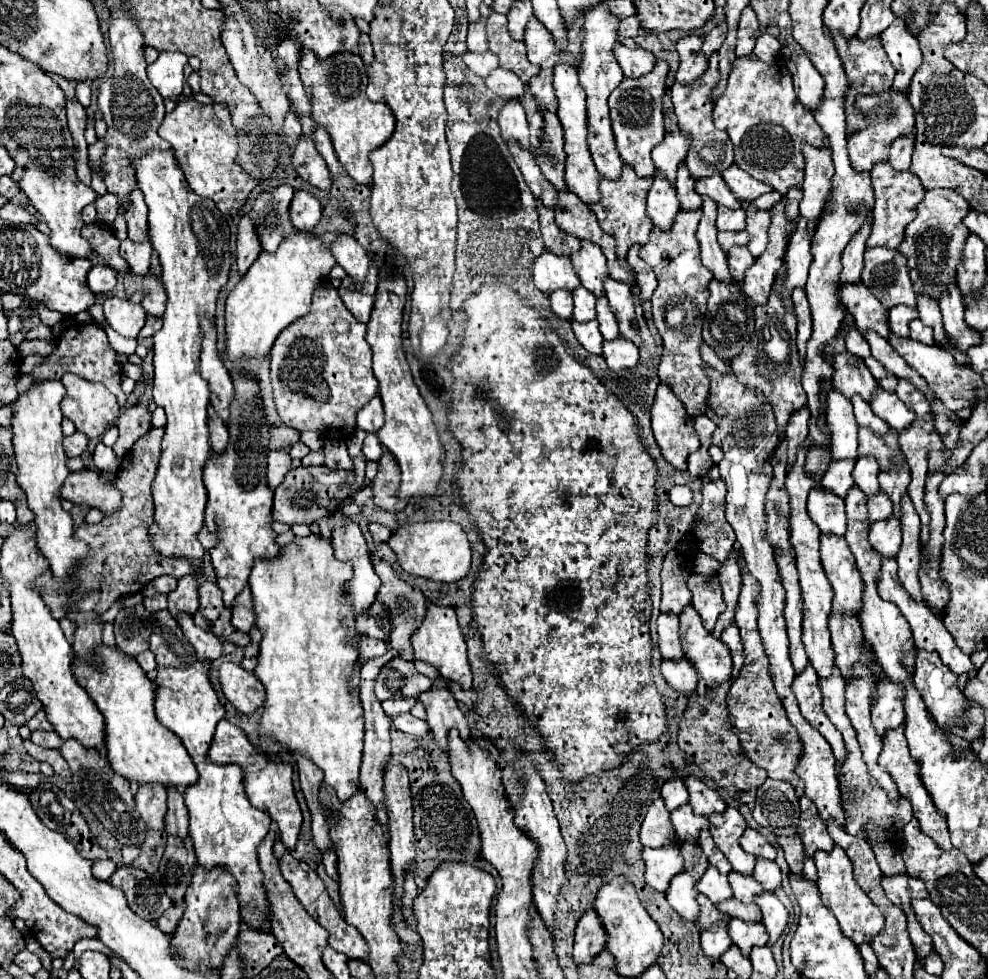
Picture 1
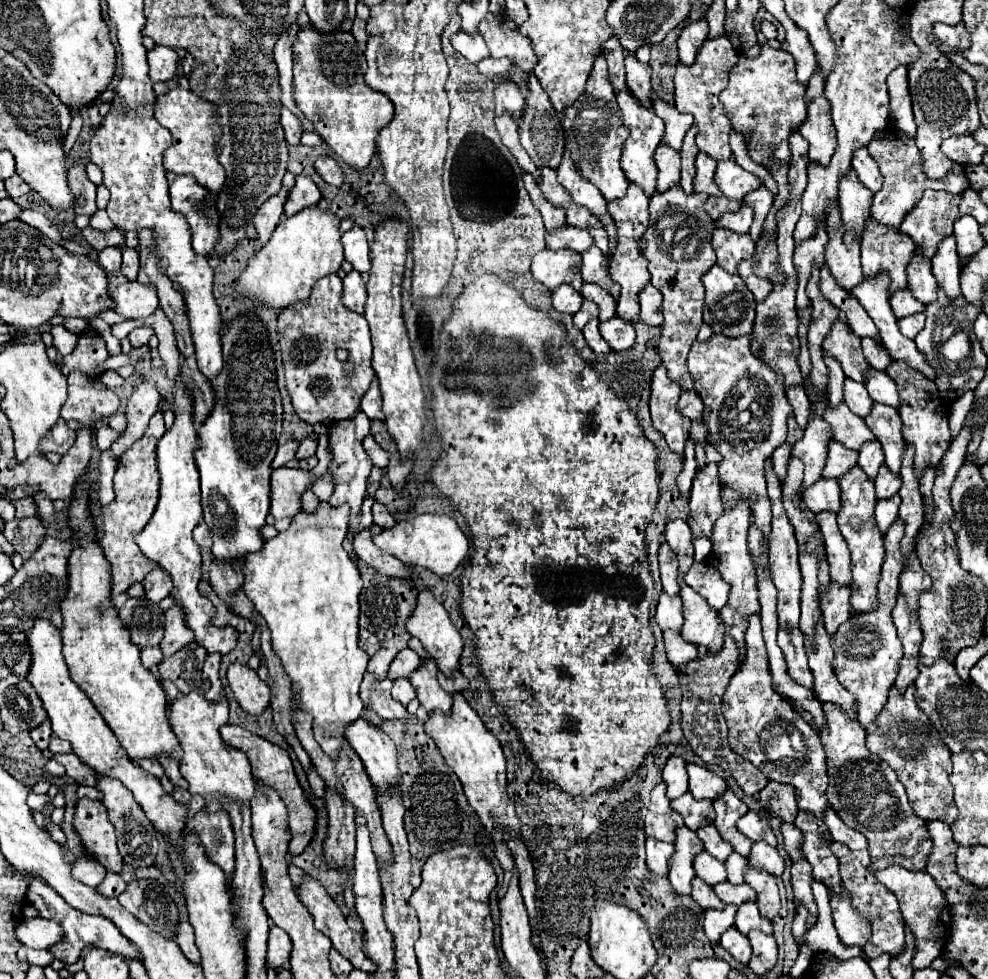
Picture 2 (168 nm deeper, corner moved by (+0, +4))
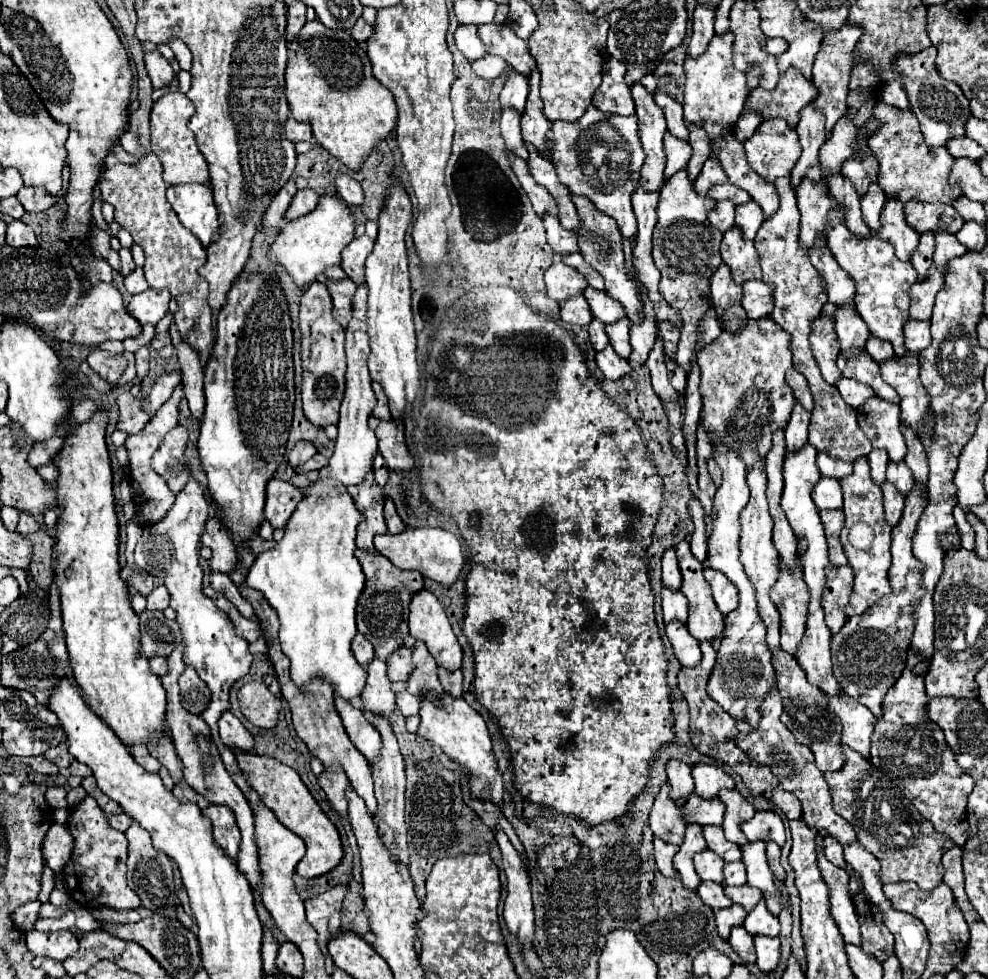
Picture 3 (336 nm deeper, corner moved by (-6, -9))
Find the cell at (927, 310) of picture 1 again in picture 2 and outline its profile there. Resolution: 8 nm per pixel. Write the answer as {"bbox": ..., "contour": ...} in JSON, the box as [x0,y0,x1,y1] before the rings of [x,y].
{"bbox":[907,254,937,304],"contour":[[[913,254],[913,260],[907,268],[907,280],[913,296],[923,304],[929,304],[937,298],[937,280],[931,274],[929,260],[921,260],[917,254]]]}

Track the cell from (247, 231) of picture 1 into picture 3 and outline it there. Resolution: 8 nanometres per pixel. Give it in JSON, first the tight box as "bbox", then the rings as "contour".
{"bbox":[263,179,297,231],"contour":[[[291,179],[287,185],[283,185],[283,189],[279,191],[279,197],[275,197],[275,201],[271,201],[271,205],[267,209],[267,217],[263,217],[263,227],[267,231],[271,231],[271,229],[279,231],[279,227],[283,223],[283,217],[285,217],[289,205],[291,205],[295,193],[297,193],[297,187]]]}

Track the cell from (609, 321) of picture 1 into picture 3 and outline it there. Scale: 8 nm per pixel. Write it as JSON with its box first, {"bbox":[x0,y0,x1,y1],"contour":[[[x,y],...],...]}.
{"bbox":[583,287,627,323],"contour":[[[587,287],[583,291],[583,295],[585,295],[585,299],[587,299],[589,307],[591,307],[593,317],[601,319],[603,323],[617,323],[619,319],[623,319],[627,315],[625,309],[617,301],[607,297],[607,293],[599,293],[597,289]]]}

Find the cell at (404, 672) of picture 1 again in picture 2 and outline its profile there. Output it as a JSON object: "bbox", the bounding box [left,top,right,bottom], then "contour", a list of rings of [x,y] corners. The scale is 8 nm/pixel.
{"bbox":[387,648,421,680],"contour":[[[403,648],[403,650],[395,656],[393,664],[389,666],[387,676],[389,676],[391,680],[407,678],[407,676],[409,676],[413,670],[417,670],[419,666],[421,666],[421,658],[417,656],[417,652],[413,652],[411,648]]]}

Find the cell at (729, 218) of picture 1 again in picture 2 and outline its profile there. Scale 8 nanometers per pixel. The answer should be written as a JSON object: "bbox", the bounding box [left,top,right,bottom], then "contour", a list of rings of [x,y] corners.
{"bbox":[705,196,741,220],"contour":[[[709,196],[707,202],[705,202],[705,212],[713,218],[713,220],[719,220],[721,214],[725,212],[735,212],[739,210],[741,202],[739,200],[729,200],[725,196]]]}

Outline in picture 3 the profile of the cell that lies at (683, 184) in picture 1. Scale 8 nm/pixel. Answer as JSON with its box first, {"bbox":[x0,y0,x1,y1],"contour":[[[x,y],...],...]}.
{"bbox":[687,125,711,181],"contour":[[[689,125],[689,145],[693,147],[693,157],[687,165],[687,173],[689,173],[689,181],[695,181],[697,175],[701,173],[701,167],[703,163],[709,159],[709,149],[711,149],[711,141],[705,133],[703,127],[695,127],[695,125]]]}

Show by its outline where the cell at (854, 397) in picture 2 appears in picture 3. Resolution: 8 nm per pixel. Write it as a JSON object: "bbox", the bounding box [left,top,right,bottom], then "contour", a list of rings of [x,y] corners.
{"bbox":[837,377,875,409],"contour":[[[841,377],[841,381],[837,383],[837,389],[843,395],[845,403],[851,405],[853,409],[859,409],[867,399],[875,395],[873,389],[867,389],[867,385],[859,385],[859,381],[845,379],[845,377]]]}

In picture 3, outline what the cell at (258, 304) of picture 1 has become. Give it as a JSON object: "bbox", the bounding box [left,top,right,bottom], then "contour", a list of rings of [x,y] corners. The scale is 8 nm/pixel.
{"bbox":[269,197,353,289],"contour":[[[321,197],[319,205],[305,217],[283,225],[269,251],[269,261],[279,263],[299,289],[309,287],[329,267],[341,267],[341,251],[353,241],[353,215],[339,197]]]}

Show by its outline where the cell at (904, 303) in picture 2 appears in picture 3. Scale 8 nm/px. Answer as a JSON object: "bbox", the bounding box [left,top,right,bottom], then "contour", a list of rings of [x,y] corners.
{"bbox":[909,267,943,321],"contour":[[[931,267],[927,281],[911,285],[909,319],[917,319],[917,321],[931,319],[931,313],[935,307],[935,295],[941,289],[941,285],[943,285],[943,273],[939,273],[939,269],[935,269],[935,267]]]}

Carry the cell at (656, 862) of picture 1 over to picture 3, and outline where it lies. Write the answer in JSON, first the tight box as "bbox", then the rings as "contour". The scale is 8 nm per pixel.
{"bbox":[655,839,679,877],"contour":[[[655,839],[655,863],[657,863],[657,869],[659,869],[661,875],[665,875],[665,877],[677,877],[677,871],[671,865],[673,855],[677,853],[677,849],[679,847],[675,847],[671,843]]]}

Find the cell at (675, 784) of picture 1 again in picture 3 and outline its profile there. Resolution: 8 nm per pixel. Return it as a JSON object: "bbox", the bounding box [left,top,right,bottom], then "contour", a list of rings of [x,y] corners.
{"bbox":[667,761,693,801],"contour":[[[669,761],[667,763],[667,775],[669,775],[669,785],[671,785],[671,799],[681,801],[687,799],[693,793],[693,777],[691,777],[691,767],[685,765],[683,761]]]}

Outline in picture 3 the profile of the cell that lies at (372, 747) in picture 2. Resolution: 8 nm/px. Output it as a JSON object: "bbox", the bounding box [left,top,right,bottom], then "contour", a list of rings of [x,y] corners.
{"bbox":[335,697,381,765],"contour":[[[335,697],[335,707],[339,709],[341,721],[345,725],[345,731],[351,739],[351,743],[363,753],[363,757],[373,765],[381,757],[381,735],[379,731],[365,719],[359,705],[351,705],[349,701],[339,701]]]}

